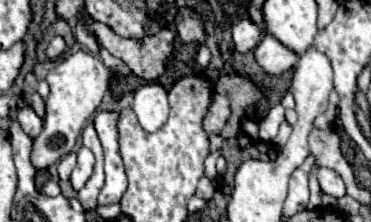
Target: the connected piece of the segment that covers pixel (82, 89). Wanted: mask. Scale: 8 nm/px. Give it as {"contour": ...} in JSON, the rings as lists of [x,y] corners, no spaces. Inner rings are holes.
{"contour":[[[79,50],[77,54],[71,54],[69,58],[61,60],[55,68],[51,68],[45,80],[51,92],[45,100],[43,130],[33,140],[33,148],[31,148],[31,164],[35,166],[35,170],[49,168],[57,160],[61,160],[61,156],[67,156],[75,148],[77,136],[81,134],[87,118],[101,104],[103,92],[107,92],[107,86],[111,82],[111,72],[99,58]]]}

